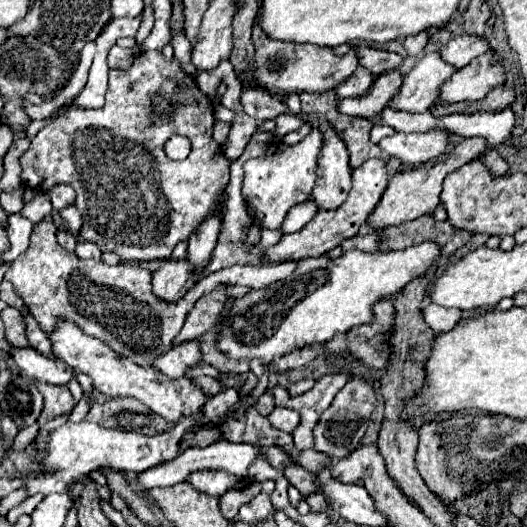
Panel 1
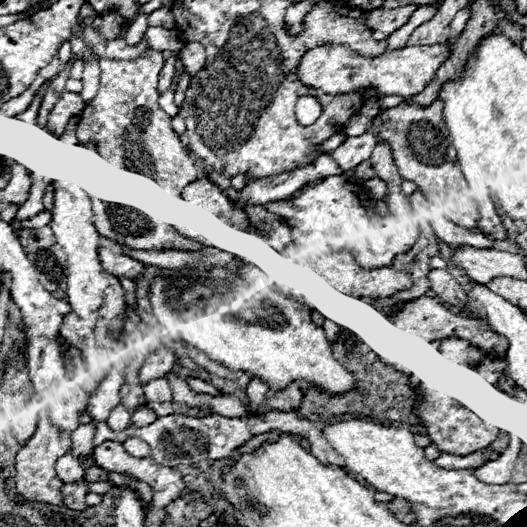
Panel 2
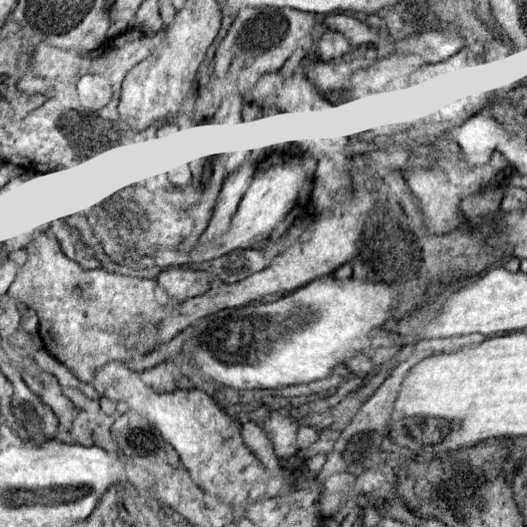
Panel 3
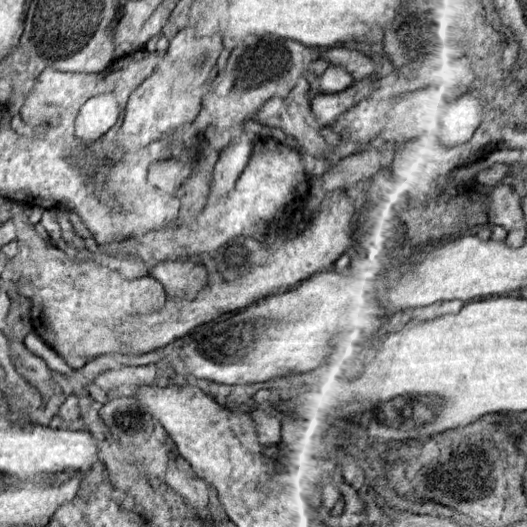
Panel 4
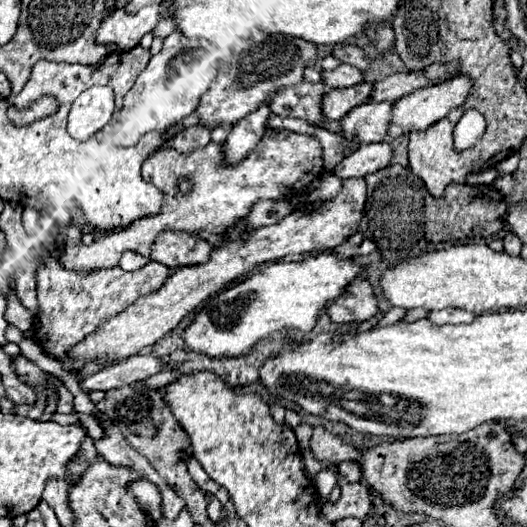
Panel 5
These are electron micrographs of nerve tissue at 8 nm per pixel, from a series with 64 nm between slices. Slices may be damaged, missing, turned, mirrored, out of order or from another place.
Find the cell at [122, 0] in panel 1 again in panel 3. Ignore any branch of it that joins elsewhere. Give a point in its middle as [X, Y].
[126, 5]

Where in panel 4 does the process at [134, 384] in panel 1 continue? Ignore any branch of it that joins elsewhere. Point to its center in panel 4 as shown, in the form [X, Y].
[220, 448]

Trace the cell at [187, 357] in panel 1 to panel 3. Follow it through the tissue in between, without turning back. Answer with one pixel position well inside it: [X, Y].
[164, 378]

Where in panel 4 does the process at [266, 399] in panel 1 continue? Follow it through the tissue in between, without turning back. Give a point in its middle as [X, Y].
[269, 425]

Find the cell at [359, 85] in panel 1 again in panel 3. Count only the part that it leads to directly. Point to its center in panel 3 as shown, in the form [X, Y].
[333, 45]

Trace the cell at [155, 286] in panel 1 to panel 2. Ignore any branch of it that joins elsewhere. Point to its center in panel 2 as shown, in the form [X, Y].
[204, 201]

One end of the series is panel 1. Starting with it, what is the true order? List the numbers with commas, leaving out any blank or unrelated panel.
1, 2, 3, 4, 5

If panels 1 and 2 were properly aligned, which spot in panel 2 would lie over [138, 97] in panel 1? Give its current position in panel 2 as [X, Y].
[326, 44]

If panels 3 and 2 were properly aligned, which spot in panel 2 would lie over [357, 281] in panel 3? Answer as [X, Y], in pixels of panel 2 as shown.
[319, 333]

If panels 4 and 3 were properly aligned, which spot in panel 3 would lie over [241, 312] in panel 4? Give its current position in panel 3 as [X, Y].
[239, 309]

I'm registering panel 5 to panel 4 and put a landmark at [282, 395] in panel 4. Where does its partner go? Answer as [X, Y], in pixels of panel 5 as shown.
[285, 368]

